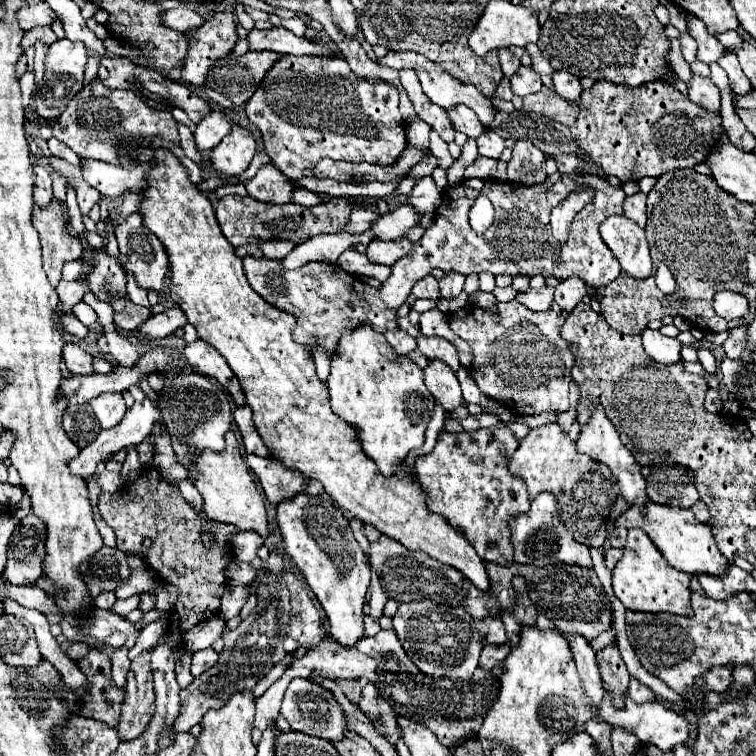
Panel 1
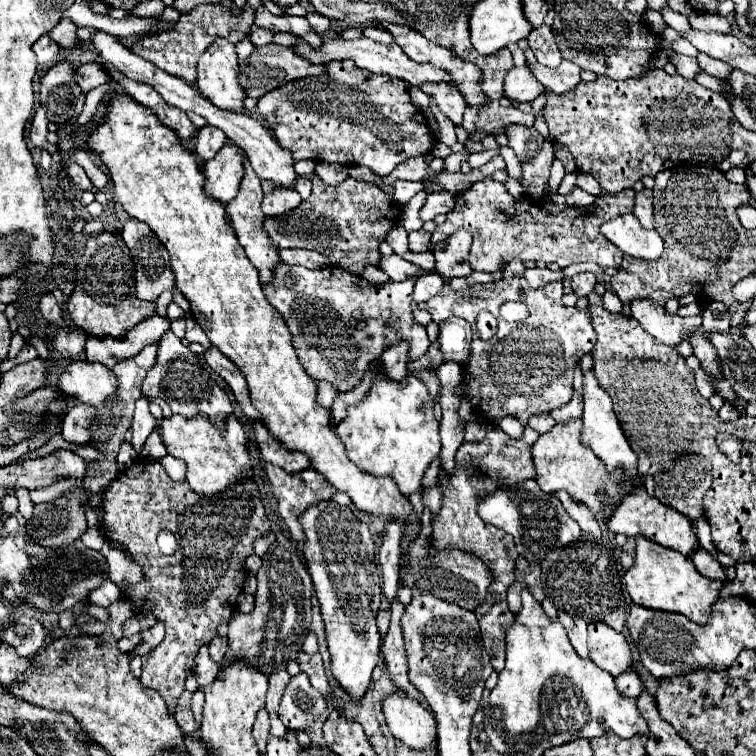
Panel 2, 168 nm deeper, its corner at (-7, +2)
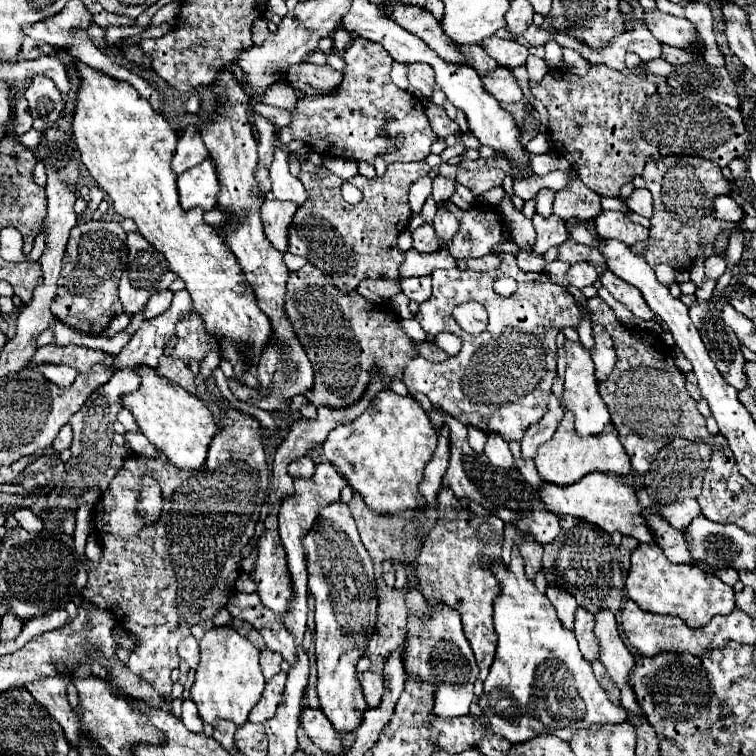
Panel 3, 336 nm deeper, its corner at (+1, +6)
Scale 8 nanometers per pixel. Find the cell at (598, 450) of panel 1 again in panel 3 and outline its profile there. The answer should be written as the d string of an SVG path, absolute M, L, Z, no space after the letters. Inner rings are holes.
M566 342L564 348L566 348L566 360L568 360L566 380L564 380L564 400L566 400L568 410L572 410L576 416L574 420L576 434L578 436L598 436L610 424L610 412L598 394L598 382L594 376L594 364L590 358L590 352L584 350L580 342Z

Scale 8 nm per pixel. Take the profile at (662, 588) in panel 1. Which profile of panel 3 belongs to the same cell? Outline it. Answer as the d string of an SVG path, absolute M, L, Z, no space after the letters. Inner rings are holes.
M640 544L632 552L632 566L626 576L626 592L642 610L678 616L690 628L700 628L708 624L712 616L734 610L734 590L728 584L698 566L670 562L658 544Z

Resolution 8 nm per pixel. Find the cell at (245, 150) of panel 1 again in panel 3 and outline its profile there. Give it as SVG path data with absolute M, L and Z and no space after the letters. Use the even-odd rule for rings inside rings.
M208 158L196 168L190 168L188 172L180 174L178 192L180 192L180 204L186 210L194 206L200 206L202 210L212 210L216 206L220 192L220 180L214 160Z

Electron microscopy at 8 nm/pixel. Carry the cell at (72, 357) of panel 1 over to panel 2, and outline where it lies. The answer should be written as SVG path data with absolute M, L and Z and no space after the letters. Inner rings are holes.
M72 360L66 366L66 372L60 374L56 386L64 394L74 396L84 404L98 406L116 392L116 376L110 368L102 364L88 364L86 360Z

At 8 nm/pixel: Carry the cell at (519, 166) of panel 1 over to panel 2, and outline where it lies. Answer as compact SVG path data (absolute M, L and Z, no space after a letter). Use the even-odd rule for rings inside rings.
M512 124L506 132L508 136L508 146L516 152L516 156L520 160L530 160L534 158L540 148L542 148L542 134L536 128L528 128L528 126L520 126L520 124Z

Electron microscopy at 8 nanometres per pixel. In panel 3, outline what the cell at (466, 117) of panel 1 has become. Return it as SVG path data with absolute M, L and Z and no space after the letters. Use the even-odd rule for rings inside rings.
M420 62L408 64L408 80L416 92L420 92L426 98L432 98L436 80L434 80L434 70L428 68L428 64L420 64Z

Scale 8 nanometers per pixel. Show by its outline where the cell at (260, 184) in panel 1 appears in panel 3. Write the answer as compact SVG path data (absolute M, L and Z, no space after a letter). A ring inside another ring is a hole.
M266 200L262 204L260 216L264 224L264 234L268 240L280 250L286 252L286 234L288 234L288 224L292 222L292 216L296 212L294 202L282 202L282 200Z

